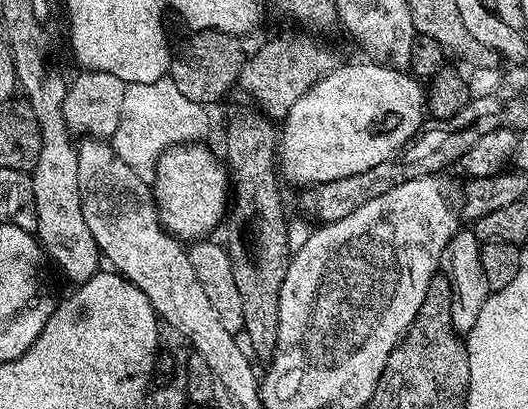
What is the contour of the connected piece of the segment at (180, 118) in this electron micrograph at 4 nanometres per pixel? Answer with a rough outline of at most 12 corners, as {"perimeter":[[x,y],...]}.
{"perimeter":[[169,78],[127,84],[113,148],[146,184],[209,111]]}

